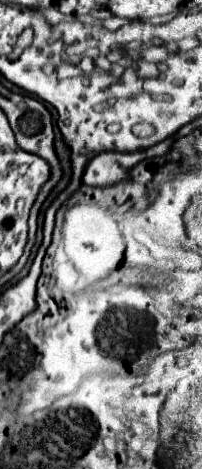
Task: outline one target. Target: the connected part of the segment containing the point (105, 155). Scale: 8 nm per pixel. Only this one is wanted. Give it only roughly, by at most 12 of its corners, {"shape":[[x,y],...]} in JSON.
{"shape":[[170,140],[140,152],[100,152],[88,160],[84,184],[106,186],[128,178],[148,156],[162,156]]}

